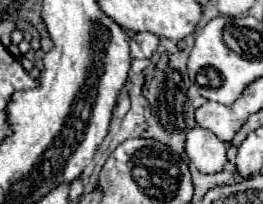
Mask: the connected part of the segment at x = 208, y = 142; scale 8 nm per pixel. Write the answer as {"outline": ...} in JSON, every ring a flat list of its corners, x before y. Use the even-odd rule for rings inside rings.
{"outline":[[194,127,186,135,186,155,200,173,214,175,226,165,226,143,222,143,212,131]]}

